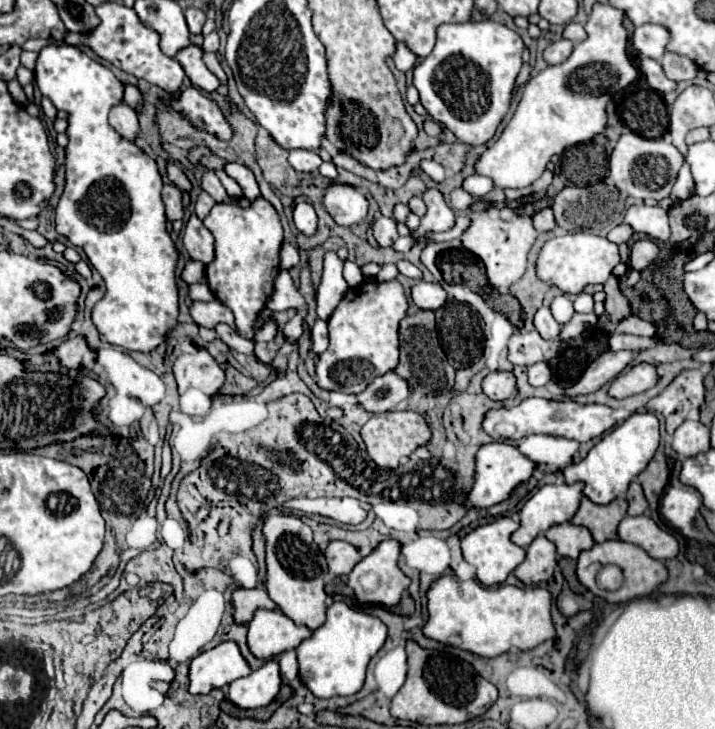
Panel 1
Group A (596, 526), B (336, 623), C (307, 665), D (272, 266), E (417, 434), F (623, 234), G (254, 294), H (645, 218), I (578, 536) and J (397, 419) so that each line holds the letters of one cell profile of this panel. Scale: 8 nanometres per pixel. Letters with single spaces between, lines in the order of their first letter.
A
B C
D G
E J
F
H
I

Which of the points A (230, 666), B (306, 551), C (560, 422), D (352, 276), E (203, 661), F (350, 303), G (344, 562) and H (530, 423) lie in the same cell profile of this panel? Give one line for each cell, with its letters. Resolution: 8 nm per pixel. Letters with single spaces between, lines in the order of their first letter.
A E
B
C H
D
F
G

